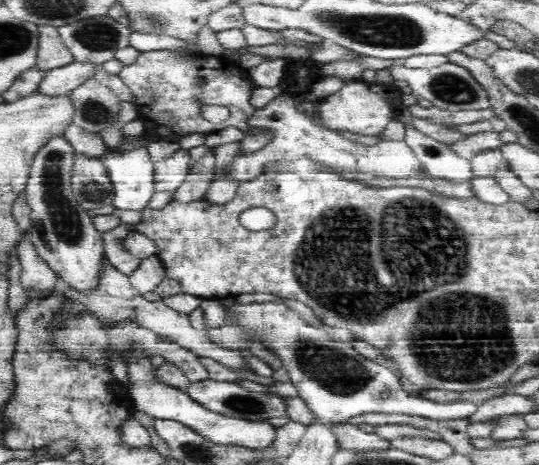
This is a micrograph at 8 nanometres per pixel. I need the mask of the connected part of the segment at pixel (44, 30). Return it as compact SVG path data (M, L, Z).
M40 26L41 49L38 53L37 68L40 72L48 74L54 69L66 68L74 64L75 56L64 46L57 28Z

